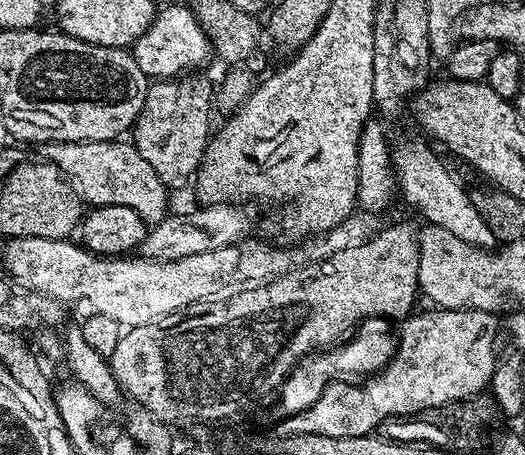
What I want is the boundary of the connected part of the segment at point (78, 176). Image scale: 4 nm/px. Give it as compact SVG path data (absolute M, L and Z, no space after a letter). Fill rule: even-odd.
M93 141L92 143L58 143L52 146L50 162L56 163L79 196L91 207L125 205L133 209L148 225L162 223L168 218L167 195L169 189L153 173L149 161L137 153L134 142Z

